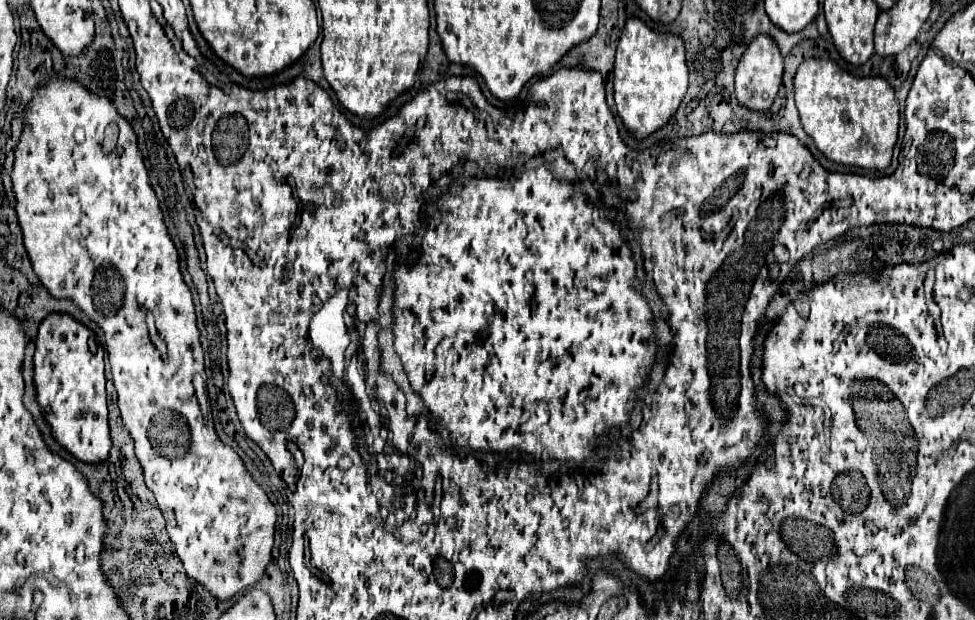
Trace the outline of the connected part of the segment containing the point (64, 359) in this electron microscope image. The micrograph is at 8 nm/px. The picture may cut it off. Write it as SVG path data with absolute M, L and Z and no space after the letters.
M49 314L37 334L35 354L33 354L33 384L37 392L37 404L45 414L45 420L51 428L51 436L77 460L85 464L103 464L109 458L111 436L107 424L107 394L105 394L105 372L103 372L103 350L101 346L93 354L89 350L89 338L93 332L79 324L69 314Z

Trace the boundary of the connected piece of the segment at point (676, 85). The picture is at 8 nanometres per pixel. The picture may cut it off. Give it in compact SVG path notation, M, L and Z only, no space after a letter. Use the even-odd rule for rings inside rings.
M629 18L617 44L613 96L617 112L635 138L645 138L667 124L687 92L685 46L679 36L657 34L639 18Z

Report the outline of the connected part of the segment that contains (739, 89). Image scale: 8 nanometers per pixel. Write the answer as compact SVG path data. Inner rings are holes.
M757 36L747 52L743 54L737 72L735 72L735 96L739 100L739 104L743 104L745 108L751 110L767 110L781 86L781 76L783 76L783 58L779 48L775 46L775 42L767 36Z

